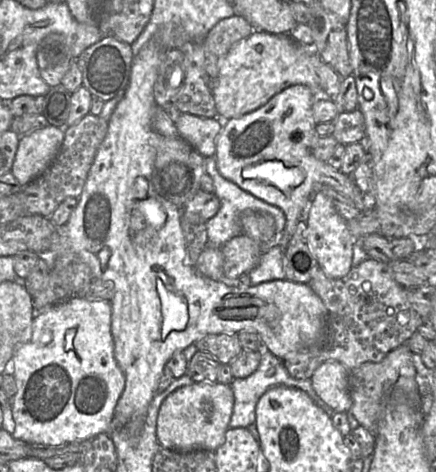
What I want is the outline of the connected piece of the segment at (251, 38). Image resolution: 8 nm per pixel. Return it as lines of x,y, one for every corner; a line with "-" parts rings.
255,30
247,38
232,46
228,53
218,60
218,77
212,90
215,105
220,120
229,120
254,111
266,104
273,96
283,89
296,84
307,86
314,98
328,99
320,86
317,66
320,57
312,46
297,43
289,34
270,34
262,30

